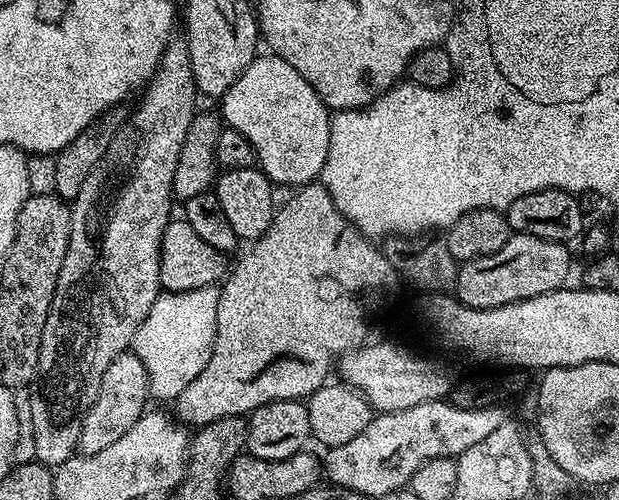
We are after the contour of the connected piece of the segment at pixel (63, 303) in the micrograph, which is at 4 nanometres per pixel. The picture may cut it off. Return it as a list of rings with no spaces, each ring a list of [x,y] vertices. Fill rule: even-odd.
[[[176,36],[168,43],[168,47],[164,49],[164,54],[160,58],[160,67],[153,74],[151,82],[144,87],[139,95],[140,103],[136,106],[136,111],[128,118],[128,123],[121,125],[117,129],[116,134],[112,138],[110,148],[106,148],[106,156],[102,156],[102,160],[94,168],[94,172],[90,172],[90,176],[86,176],[86,180],[82,180],[82,188],[78,192],[78,196],[71,199],[72,207],[72,231],[70,232],[70,244],[66,252],[66,260],[62,264],[62,272],[58,276],[58,284],[54,292],[54,300],[52,307],[48,313],[46,320],[46,328],[42,332],[42,344],[40,345],[40,369],[38,377],[35,379],[34,387],[30,397],[32,400],[32,415],[34,416],[34,452],[36,453],[35,461],[41,462],[43,466],[55,468],[61,466],[66,460],[70,460],[76,453],[80,444],[80,429],[82,428],[82,420],[85,412],[90,408],[90,404],[94,404],[94,400],[98,396],[98,388],[102,384],[102,375],[105,374],[106,368],[110,368],[110,360],[114,360],[114,356],[125,353],[131,347],[132,337],[138,332],[138,328],[146,320],[146,316],[150,312],[150,308],[154,304],[154,300],[162,292],[160,285],[160,245],[162,244],[162,236],[164,229],[167,228],[172,214],[172,202],[174,203],[174,195],[172,185],[174,184],[174,172],[178,168],[178,156],[182,152],[182,144],[186,140],[186,132],[190,128],[192,119],[198,113],[196,107],[196,98],[198,99],[198,91],[196,81],[194,80],[194,72],[190,68],[190,48],[188,47],[187,37]]]

